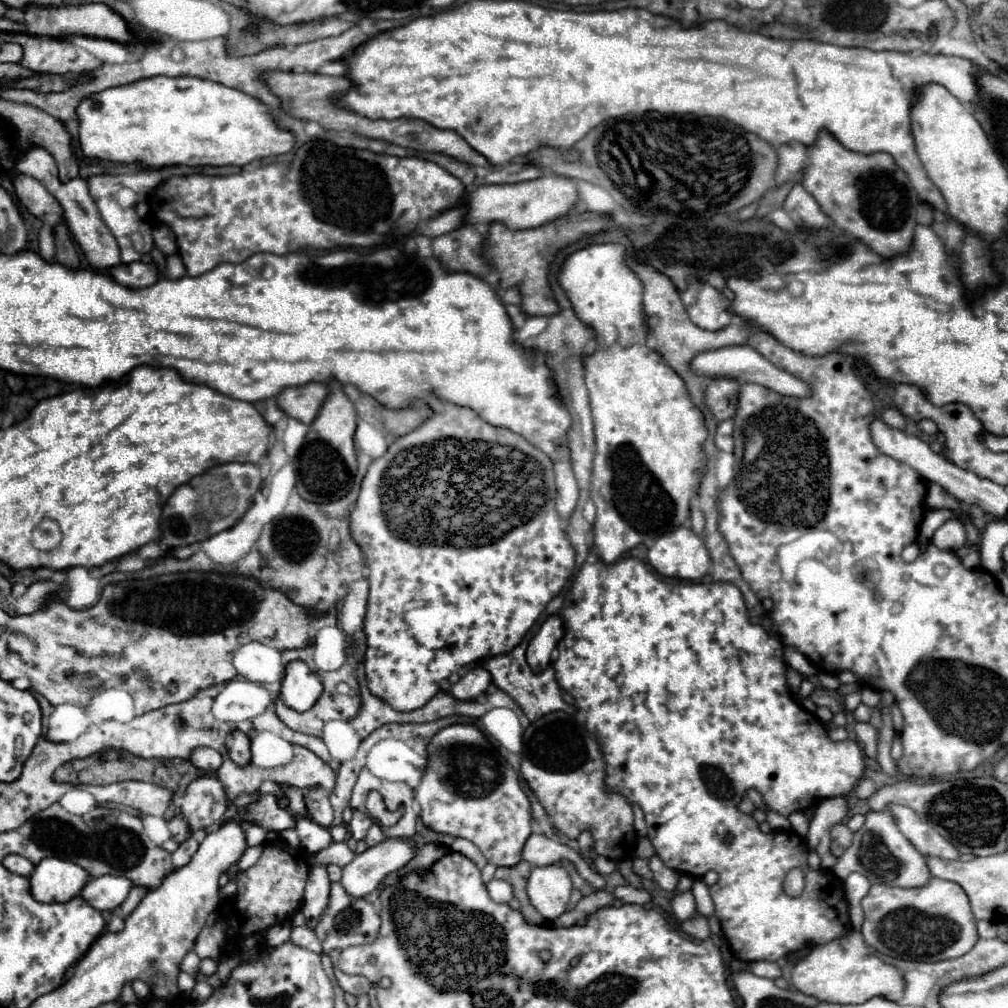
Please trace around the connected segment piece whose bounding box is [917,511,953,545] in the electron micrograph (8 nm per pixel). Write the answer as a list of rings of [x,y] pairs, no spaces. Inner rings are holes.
[[[929,511],[927,515],[925,515],[925,519],[923,519],[923,523],[921,523],[921,531],[919,531],[919,543],[921,545],[927,545],[929,543],[929,539],[931,539],[931,535],[947,521],[947,519],[951,519],[953,517],[953,513],[951,511]]]

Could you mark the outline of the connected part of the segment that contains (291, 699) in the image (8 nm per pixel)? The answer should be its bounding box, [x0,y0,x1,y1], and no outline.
[281,661,323,711]

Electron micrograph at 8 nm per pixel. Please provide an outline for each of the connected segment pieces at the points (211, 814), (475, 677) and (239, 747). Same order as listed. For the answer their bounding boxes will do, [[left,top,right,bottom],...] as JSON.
[[181,775,229,831],[451,667,491,701],[229,731,251,767]]

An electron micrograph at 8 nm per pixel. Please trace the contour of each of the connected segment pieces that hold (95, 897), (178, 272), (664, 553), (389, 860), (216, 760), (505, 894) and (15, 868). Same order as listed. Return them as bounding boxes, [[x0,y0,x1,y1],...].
[[81,875,133,911],[165,255,185,279],[647,527,711,581],[341,839,415,899],[189,747,223,771],[487,879,513,903],[1,855,35,877]]

